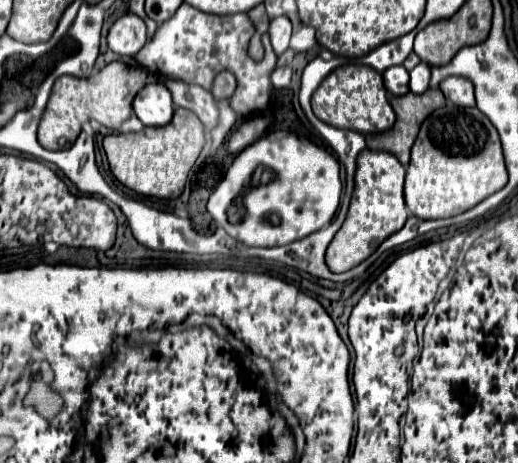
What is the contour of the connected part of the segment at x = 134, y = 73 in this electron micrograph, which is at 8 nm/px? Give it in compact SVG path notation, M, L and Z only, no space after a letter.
M113 61L87 79L71 75L59 77L53 85L49 103L39 123L39 143L45 149L67 149L81 133L81 125L91 119L99 121L109 129L119 129L121 123L133 113L131 103L135 95L151 81L157 81L155 73L149 73L147 69L137 65L127 65L123 61Z

